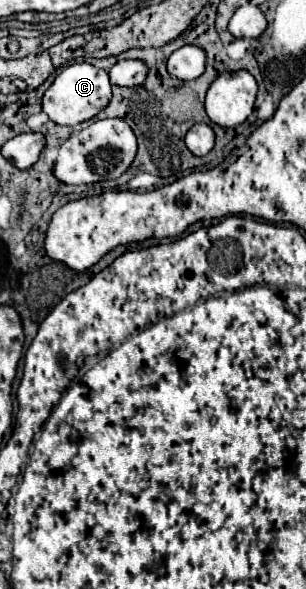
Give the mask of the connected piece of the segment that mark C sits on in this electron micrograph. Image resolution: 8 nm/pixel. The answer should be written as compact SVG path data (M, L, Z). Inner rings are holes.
M72 63L68 67L64 67L56 79L52 81L52 85L46 89L44 97L42 97L42 111L58 125L78 125L82 121L92 119L94 115L98 115L106 103L110 101L110 81L108 81L108 73L104 69L98 69L90 63Z

